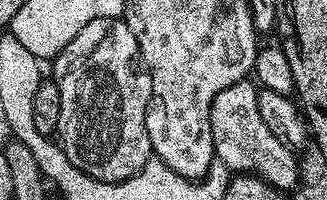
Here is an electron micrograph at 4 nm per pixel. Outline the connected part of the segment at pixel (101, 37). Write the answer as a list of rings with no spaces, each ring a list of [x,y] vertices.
[[[113,16],[112,18],[96,18],[96,22],[88,22],[88,26],[79,30],[76,38],[72,38],[72,42],[68,42],[68,46],[64,46],[64,50],[53,57],[53,64],[54,75],[52,75],[52,81],[60,90],[60,118],[56,136],[61,143],[64,154],[68,154],[68,158],[81,172],[97,180],[103,180],[105,184],[118,184],[121,180],[132,178],[152,159],[146,113],[150,110],[150,105],[154,99],[154,91],[152,90],[152,78],[146,70],[146,65],[142,63],[142,55],[138,49],[136,38],[130,27],[127,26],[125,19]]]

